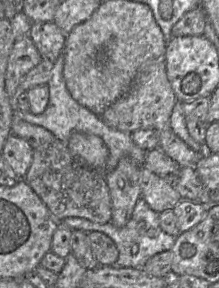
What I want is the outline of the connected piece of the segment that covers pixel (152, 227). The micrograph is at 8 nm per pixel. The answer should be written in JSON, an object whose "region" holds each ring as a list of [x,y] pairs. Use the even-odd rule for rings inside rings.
{"region":[[[141,197],[133,210],[132,218],[123,227],[116,227],[110,221],[106,224],[98,224],[90,220],[79,217],[68,217],[59,223],[64,223],[72,230],[81,230],[85,232],[101,232],[109,236],[115,243],[119,250],[118,259],[115,263],[116,267],[125,268],[142,268],[145,263],[154,255],[171,250],[174,246],[176,237],[171,236],[164,232],[159,223],[158,212],[152,210],[146,201]]]}

